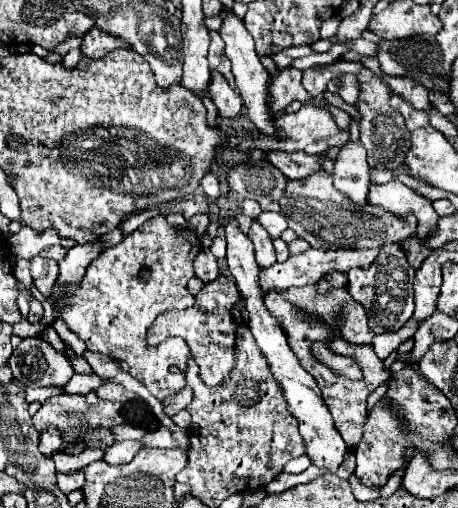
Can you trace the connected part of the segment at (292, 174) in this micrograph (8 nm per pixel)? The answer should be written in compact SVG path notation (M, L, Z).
M266 151L266 159L278 167L288 179L302 179L320 171L320 157L310 157L308 153L278 153Z

